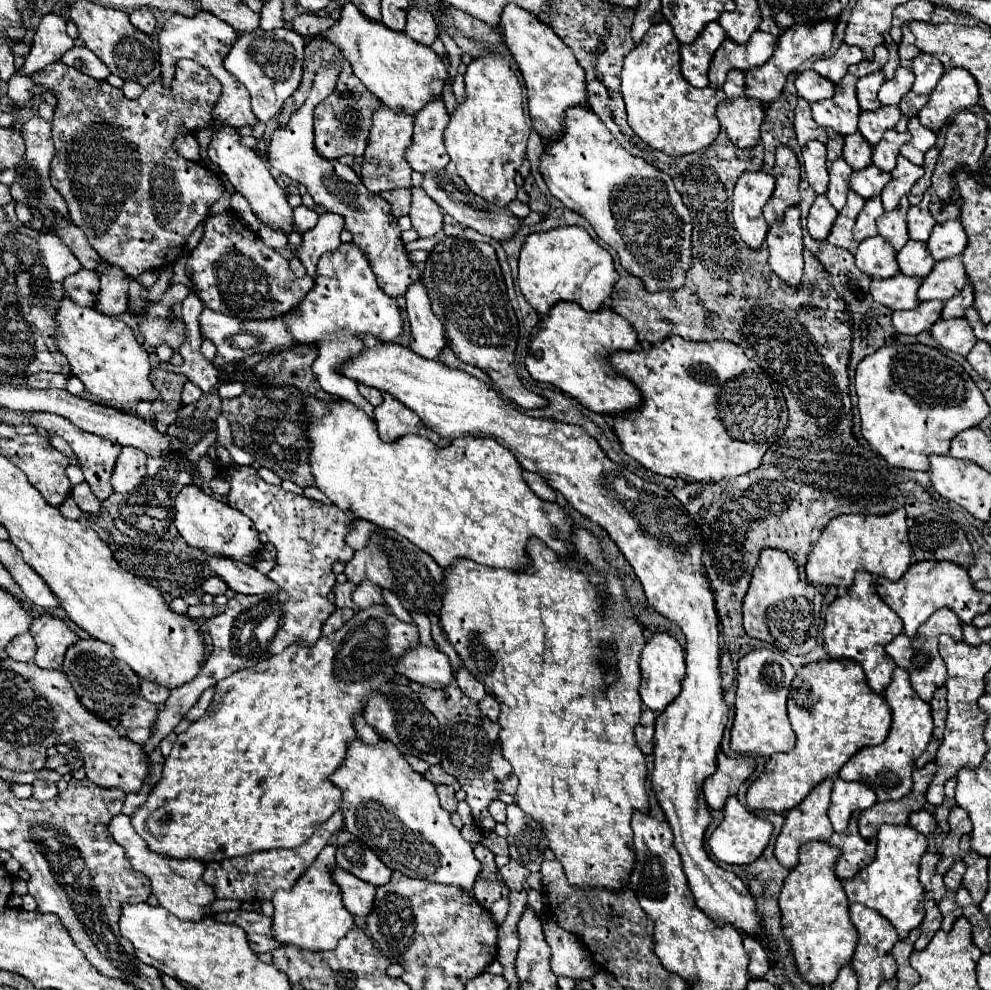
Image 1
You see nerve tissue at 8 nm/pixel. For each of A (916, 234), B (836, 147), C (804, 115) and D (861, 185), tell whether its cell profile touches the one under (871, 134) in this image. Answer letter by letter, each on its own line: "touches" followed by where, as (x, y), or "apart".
A: apart
B: apart
C: apart
D: apart

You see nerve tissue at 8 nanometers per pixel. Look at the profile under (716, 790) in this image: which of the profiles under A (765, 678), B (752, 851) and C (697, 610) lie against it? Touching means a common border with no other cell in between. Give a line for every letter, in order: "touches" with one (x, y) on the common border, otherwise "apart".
A: touches (744, 754)
B: touches (726, 799)
C: touches (706, 778)

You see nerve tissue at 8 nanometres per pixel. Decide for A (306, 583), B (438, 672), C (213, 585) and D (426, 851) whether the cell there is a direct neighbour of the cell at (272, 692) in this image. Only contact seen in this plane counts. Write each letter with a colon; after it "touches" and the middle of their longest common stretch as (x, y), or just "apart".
A: touches (268, 658)
B: touches (401, 656)
C: apart
D: touches (338, 768)

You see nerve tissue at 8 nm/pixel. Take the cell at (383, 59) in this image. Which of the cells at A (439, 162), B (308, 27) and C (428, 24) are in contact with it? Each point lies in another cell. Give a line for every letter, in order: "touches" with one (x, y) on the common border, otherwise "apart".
A: touches (426, 105)
B: touches (336, 21)
C: touches (416, 40)

